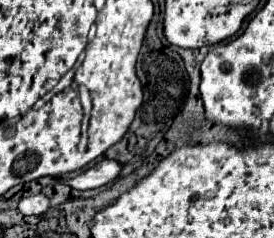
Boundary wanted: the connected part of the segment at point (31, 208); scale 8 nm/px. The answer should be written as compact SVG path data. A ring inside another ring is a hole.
M39 193L39 195L31 195L31 197L21 199L21 203L19 203L17 209L23 215L41 215L41 213L47 211L47 207L49 207L49 199Z

